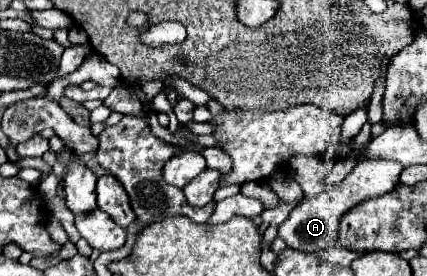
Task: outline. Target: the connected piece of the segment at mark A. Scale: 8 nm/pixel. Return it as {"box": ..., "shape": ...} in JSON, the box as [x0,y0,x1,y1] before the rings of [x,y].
{"box":[278,159,402,253],"shape":[[[384,159],[358,161],[354,165],[354,169],[346,175],[344,181],[340,181],[336,185],[328,185],[320,195],[316,195],[312,199],[302,199],[292,209],[288,219],[278,227],[278,235],[286,241],[288,247],[302,251],[302,253],[318,253],[318,251],[326,251],[326,249],[334,247],[338,241],[340,217],[344,213],[348,213],[348,209],[356,207],[358,203],[362,203],[366,199],[390,193],[394,189],[394,185],[398,183],[400,171],[402,171],[402,167],[396,161],[384,161]]]}

